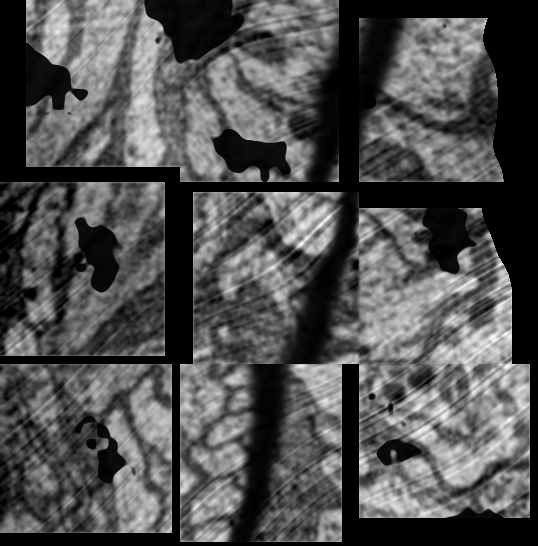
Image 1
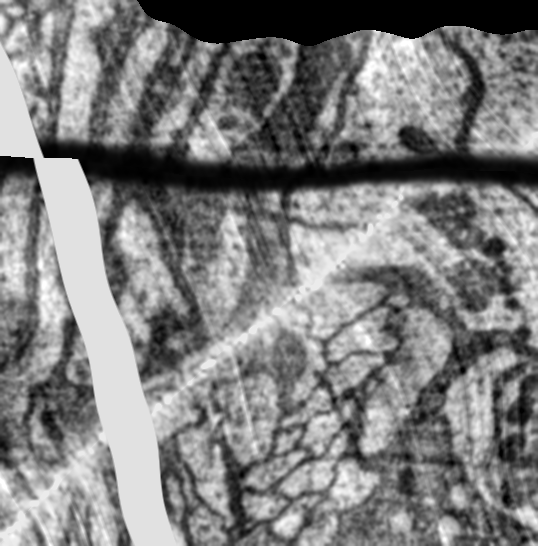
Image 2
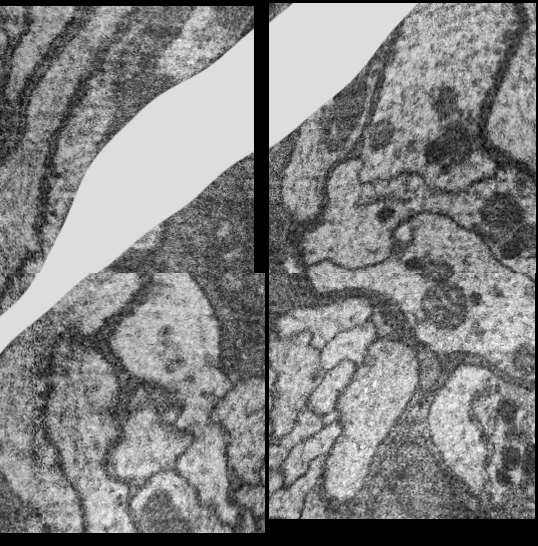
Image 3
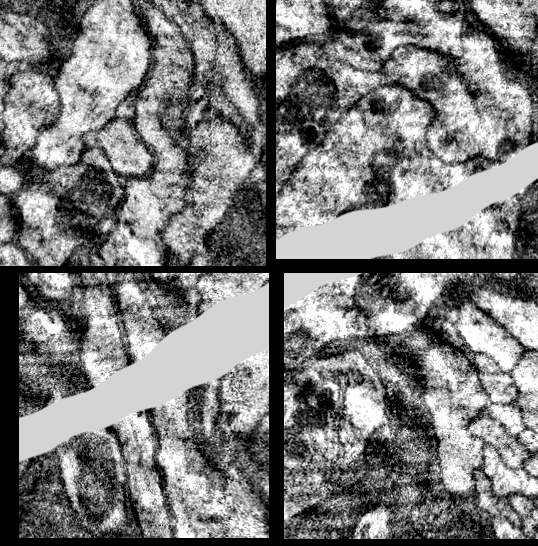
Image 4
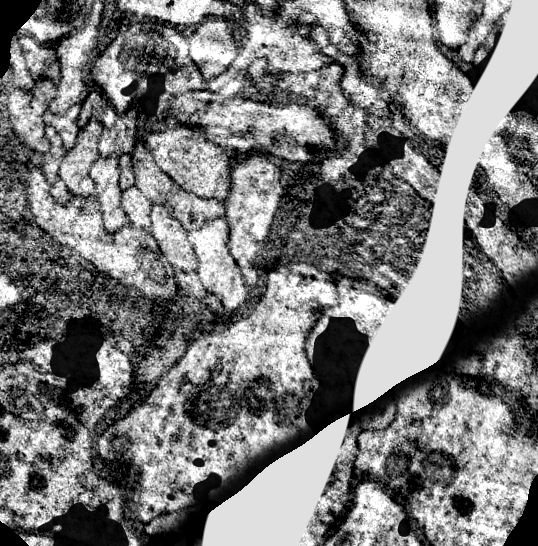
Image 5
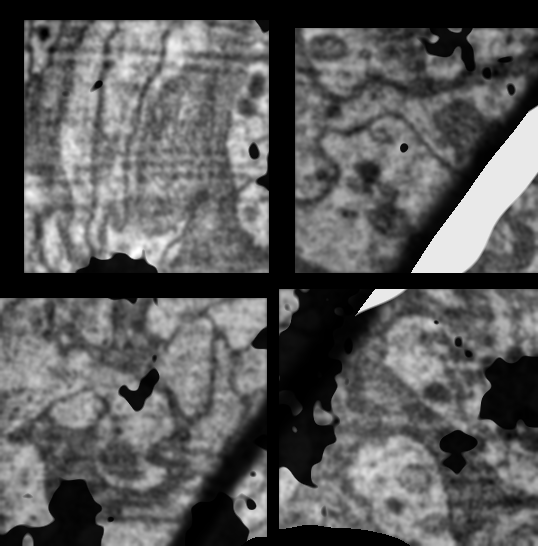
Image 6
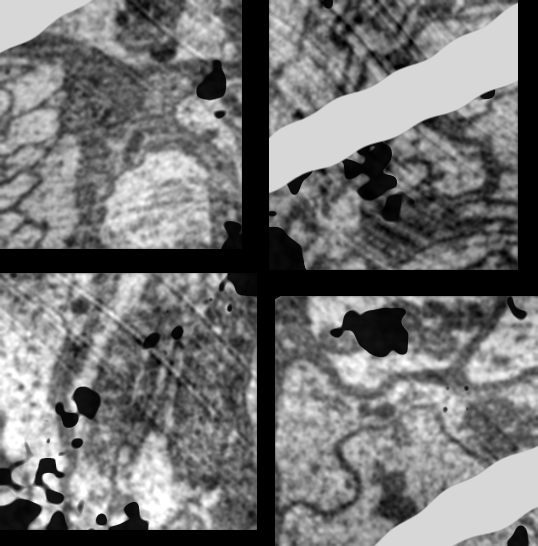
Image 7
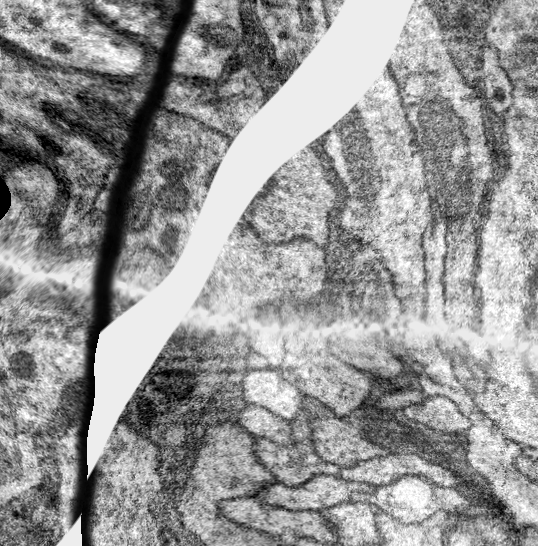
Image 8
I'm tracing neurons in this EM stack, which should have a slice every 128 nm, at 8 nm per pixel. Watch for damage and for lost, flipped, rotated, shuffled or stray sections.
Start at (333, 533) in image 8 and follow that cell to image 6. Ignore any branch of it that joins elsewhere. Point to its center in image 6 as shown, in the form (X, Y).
(249, 484)

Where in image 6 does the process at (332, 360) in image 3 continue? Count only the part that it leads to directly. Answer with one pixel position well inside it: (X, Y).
(237, 321)

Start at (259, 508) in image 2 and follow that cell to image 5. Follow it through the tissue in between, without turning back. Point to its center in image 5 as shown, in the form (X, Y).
(94, 104)

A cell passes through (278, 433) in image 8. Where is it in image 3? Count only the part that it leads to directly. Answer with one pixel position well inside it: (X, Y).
(306, 424)

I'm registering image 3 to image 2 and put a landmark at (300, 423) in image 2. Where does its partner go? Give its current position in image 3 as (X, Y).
(291, 435)

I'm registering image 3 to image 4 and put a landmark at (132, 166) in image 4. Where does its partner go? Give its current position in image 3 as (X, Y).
(121, 470)

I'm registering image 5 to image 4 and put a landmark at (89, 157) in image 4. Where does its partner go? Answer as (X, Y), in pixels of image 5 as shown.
(182, 78)

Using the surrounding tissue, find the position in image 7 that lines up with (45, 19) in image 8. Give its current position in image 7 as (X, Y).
(522, 332)

